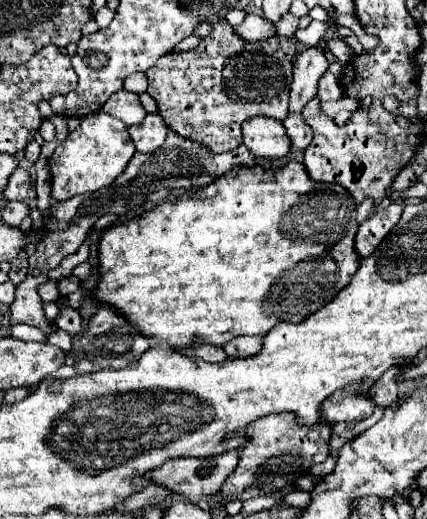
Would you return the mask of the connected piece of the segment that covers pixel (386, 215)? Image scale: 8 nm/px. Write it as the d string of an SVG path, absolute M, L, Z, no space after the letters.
M393 202L385 210L377 210L373 216L369 216L357 232L355 238L355 252L359 258L367 258L373 254L373 250L381 244L381 240L391 232L391 228L399 222L403 214L403 202Z

